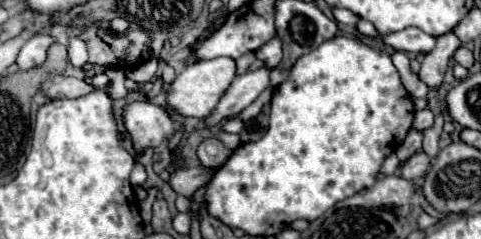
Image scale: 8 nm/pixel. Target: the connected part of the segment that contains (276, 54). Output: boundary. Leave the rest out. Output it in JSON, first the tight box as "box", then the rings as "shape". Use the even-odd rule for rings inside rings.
{"box":[255,38,281,68],"shape":[[[279,38],[269,40],[267,44],[263,44],[263,46],[255,52],[255,56],[257,56],[259,60],[263,60],[263,64],[265,64],[267,68],[275,68],[275,66],[281,62],[281,40],[279,40]]]}

